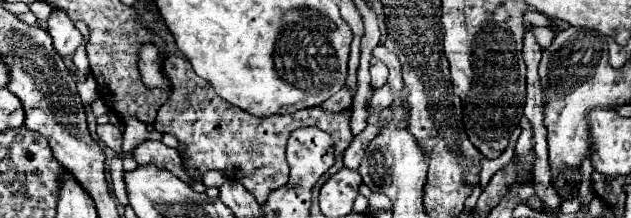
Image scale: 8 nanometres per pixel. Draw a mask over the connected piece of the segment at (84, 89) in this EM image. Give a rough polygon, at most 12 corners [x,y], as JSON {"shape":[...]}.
{"shape":[[74,72],[77,93],[83,104],[91,104],[99,95],[94,77],[78,80]]}

